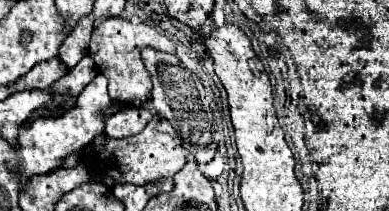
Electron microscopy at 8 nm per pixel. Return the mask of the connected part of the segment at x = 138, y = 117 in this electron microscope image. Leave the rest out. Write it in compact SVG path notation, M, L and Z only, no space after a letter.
M114 101L114 111L110 111L110 113L114 113L114 115L110 115L106 119L106 131L104 133L110 137L116 137L116 139L140 133L146 127L146 123L154 117L150 113L150 109L124 109L124 111L120 111L118 101Z

